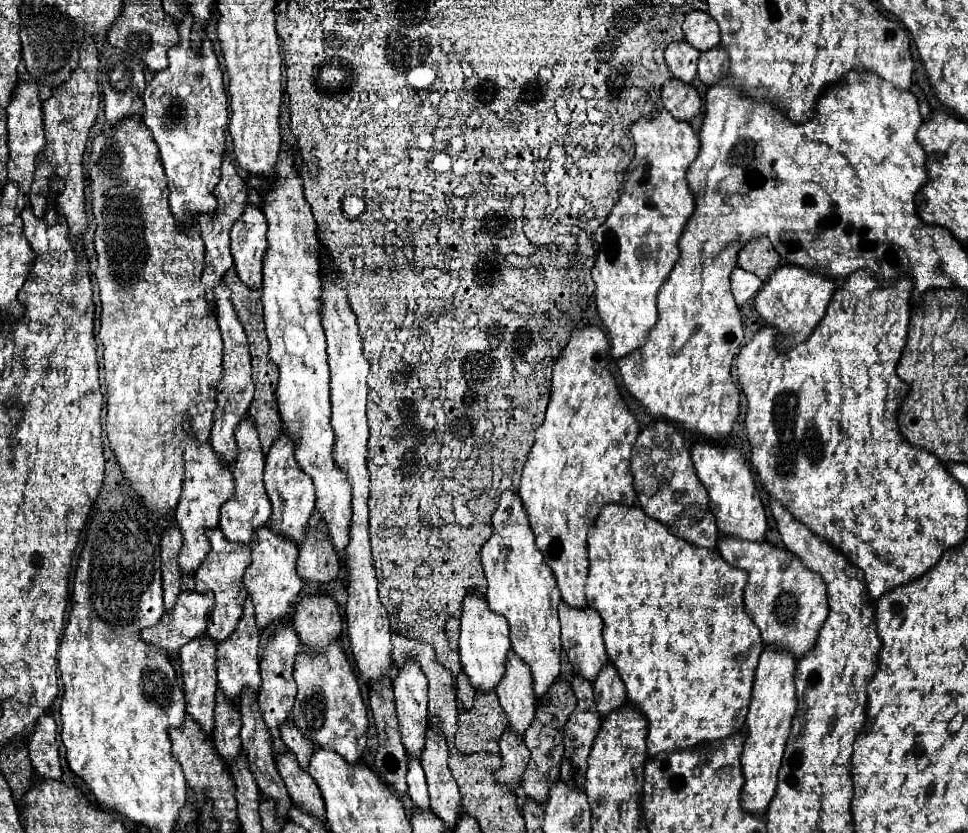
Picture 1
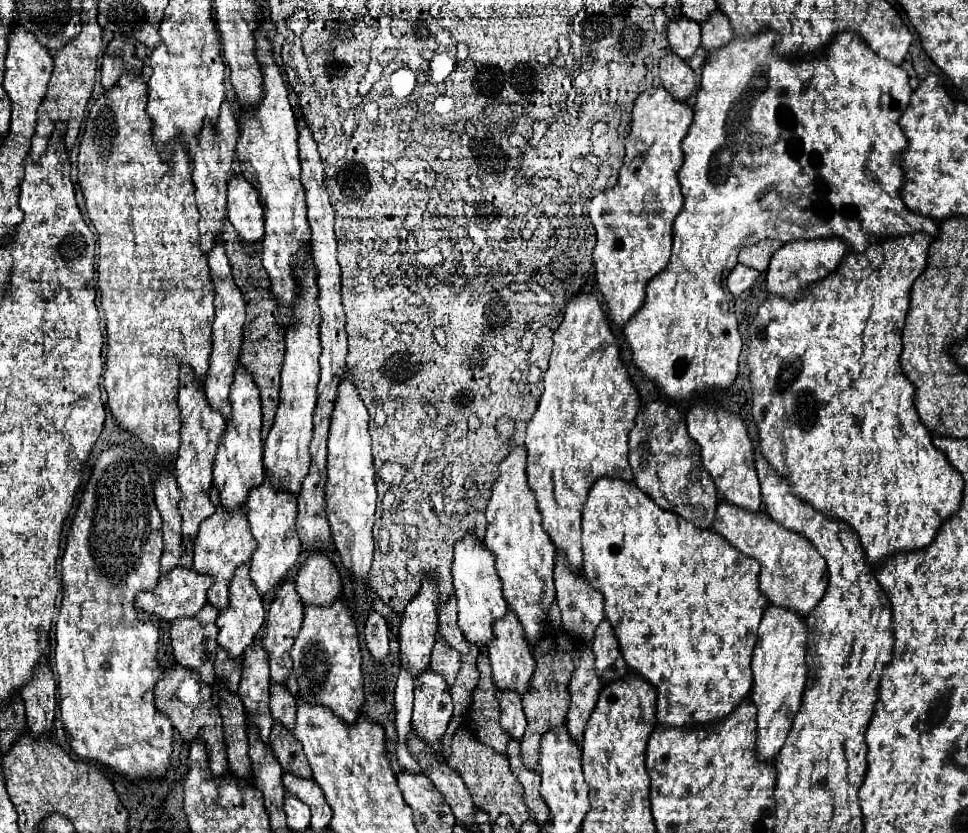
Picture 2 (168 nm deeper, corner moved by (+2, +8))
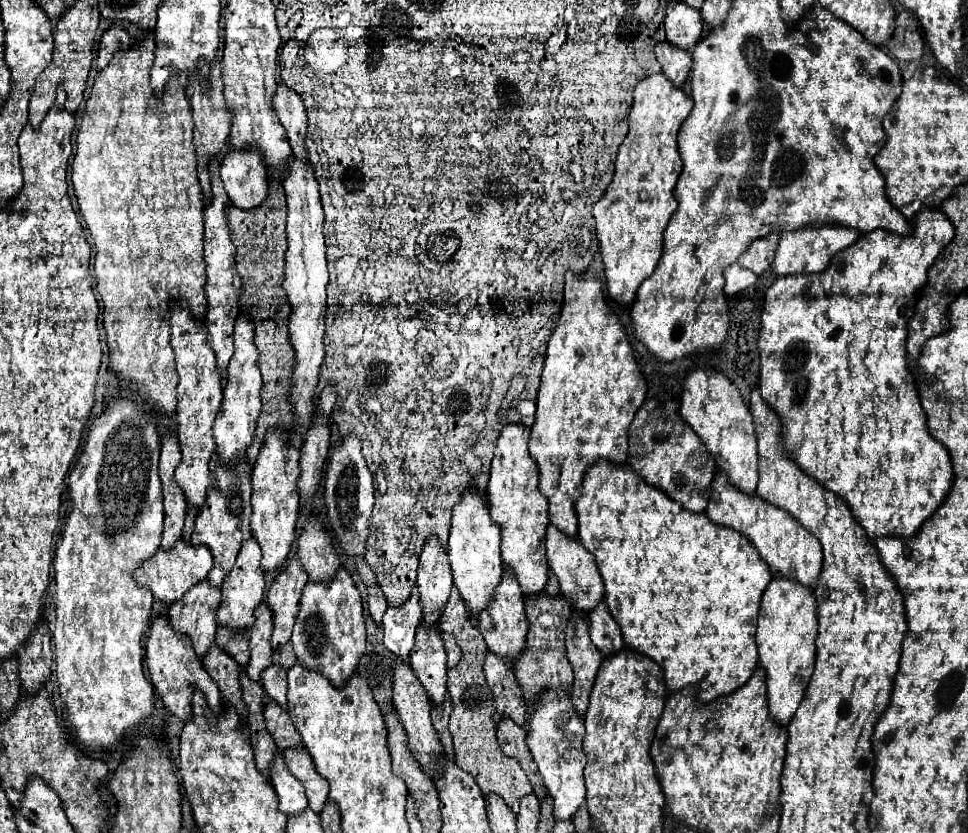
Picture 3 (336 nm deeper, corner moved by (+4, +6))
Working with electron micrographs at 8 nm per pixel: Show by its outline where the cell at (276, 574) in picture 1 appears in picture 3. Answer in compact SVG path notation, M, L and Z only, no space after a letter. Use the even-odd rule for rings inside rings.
M271 430L251 472L253 482L251 534L257 540L259 548L263 550L261 558L263 572L273 572L279 566L283 566L295 540L295 522L299 516L297 478L299 478L299 450L289 446L289 432Z

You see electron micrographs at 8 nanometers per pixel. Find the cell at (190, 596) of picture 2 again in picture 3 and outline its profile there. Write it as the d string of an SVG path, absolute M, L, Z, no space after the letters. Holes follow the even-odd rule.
M179 540L173 550L159 548L157 554L151 560L147 560L147 564L143 564L141 568L135 570L133 578L137 580L139 586L147 586L151 590L153 598L157 598L165 604L175 604L175 602L183 600L183 596L191 590L191 586L195 586L197 582L207 578L211 566L213 566L213 556L207 546L191 546L183 540Z

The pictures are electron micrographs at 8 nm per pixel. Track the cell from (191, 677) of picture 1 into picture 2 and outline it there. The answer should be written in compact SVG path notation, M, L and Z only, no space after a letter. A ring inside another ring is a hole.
M205 604L197 616L179 618L171 622L171 646L179 664L189 666L201 674L207 684L215 682L213 656L217 652L217 618L219 610L213 604Z

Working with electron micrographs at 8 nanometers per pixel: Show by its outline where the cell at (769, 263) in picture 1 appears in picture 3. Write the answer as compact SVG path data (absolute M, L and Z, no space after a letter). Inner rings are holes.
M771 234L763 240L755 240L747 252L743 252L737 260L739 266L755 272L757 276L763 274L771 262L773 262L773 256L775 256L775 250L777 250L777 244L779 244L779 236Z

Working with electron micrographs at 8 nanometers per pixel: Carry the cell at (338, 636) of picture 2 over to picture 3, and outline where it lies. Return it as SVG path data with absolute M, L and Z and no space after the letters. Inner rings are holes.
M339 568L331 582L305 584L291 644L297 662L307 670L323 674L335 688L341 688L347 684L347 680L351 680L359 658L365 652L365 620L359 590L355 588L347 570Z

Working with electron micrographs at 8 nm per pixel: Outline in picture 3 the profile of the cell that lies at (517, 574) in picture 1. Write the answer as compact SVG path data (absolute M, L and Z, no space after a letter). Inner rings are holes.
M507 424L497 438L495 458L491 464L491 480L487 484L487 500L491 510L491 520L501 528L501 558L503 564L517 578L521 592L539 594L545 590L549 578L549 566L545 560L545 530L549 526L547 518L547 498L537 488L537 464L529 458L527 450L529 428L523 424Z

